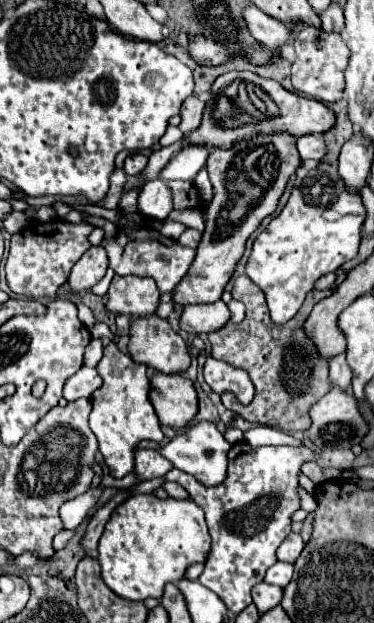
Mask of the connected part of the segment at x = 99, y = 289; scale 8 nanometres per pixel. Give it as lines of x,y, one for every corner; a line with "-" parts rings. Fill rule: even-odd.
108,268
106,276
104,276
98,284
94,284
94,286
90,288
90,292
92,292
92,294
96,294
96,296
104,296
104,294
108,292
108,286
110,286
112,278
114,278
114,270
112,270
112,268

